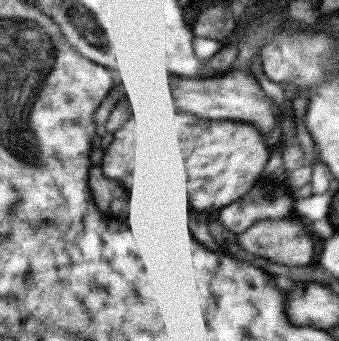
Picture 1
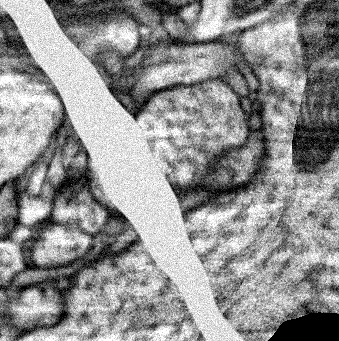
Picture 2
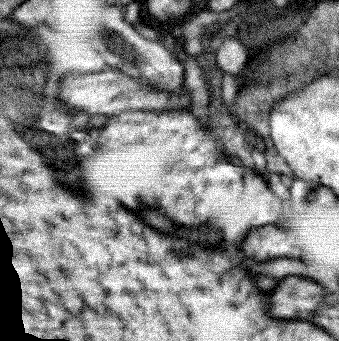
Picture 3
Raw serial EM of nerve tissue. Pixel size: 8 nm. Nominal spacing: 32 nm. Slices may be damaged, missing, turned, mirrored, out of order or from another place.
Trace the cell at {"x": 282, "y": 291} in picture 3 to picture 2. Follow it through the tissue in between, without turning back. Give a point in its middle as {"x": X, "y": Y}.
{"x": 41, "y": 305}

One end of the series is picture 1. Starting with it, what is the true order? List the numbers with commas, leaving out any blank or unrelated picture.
1, 2, 3

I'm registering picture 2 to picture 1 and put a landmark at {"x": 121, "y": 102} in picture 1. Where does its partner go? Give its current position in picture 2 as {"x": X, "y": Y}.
{"x": 231, "y": 65}

